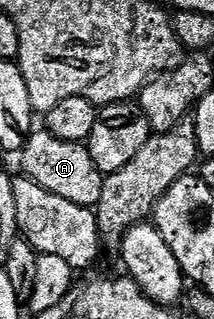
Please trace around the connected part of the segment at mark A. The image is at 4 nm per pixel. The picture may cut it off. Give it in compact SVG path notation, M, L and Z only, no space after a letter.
M37 130L26 139L19 157L22 166L25 167L24 175L43 186L43 190L59 194L59 198L67 198L67 202L75 202L84 208L93 208L99 202L100 192L104 188L103 173L95 166L84 143L61 140L49 130Z

